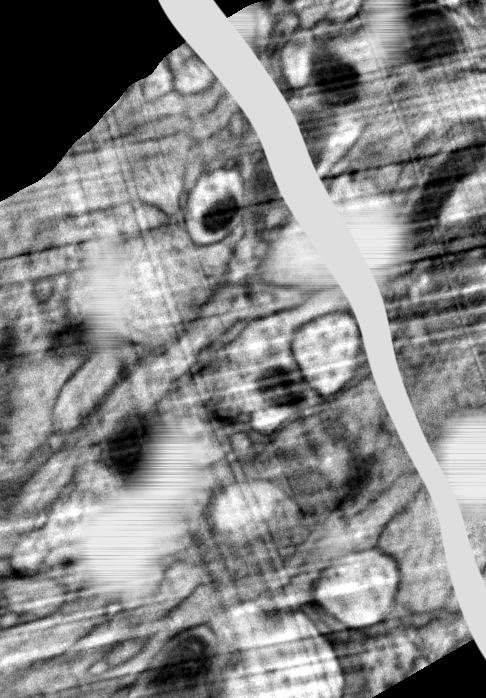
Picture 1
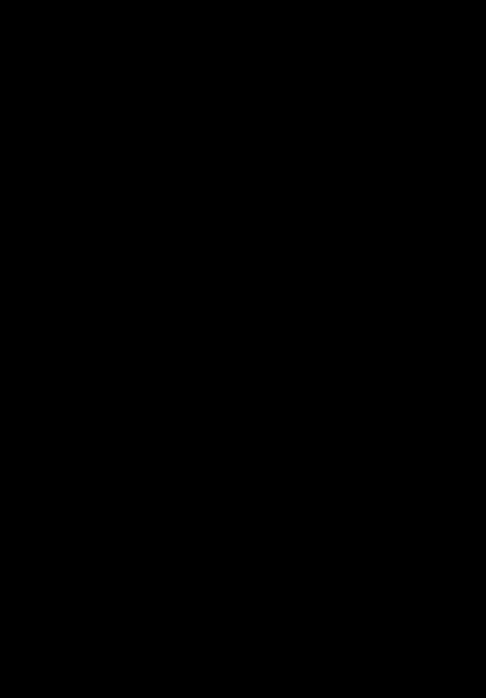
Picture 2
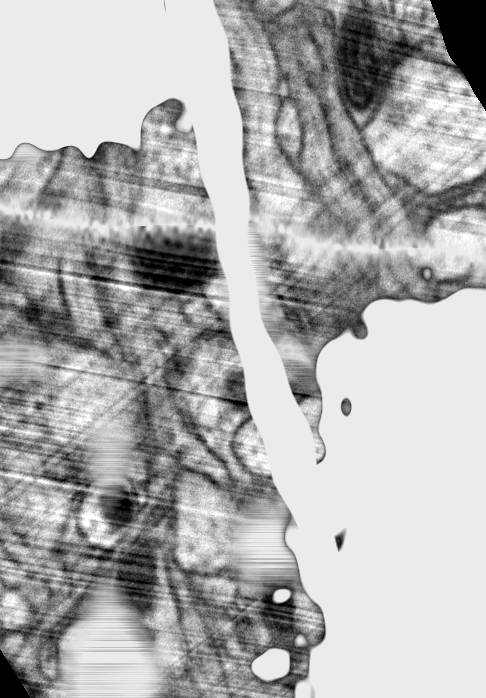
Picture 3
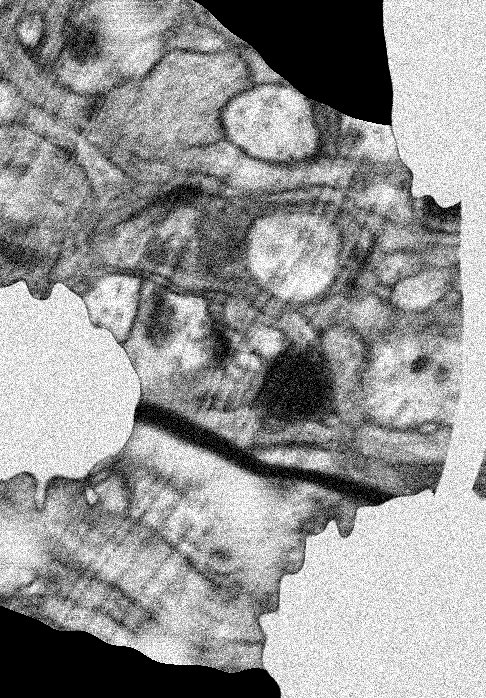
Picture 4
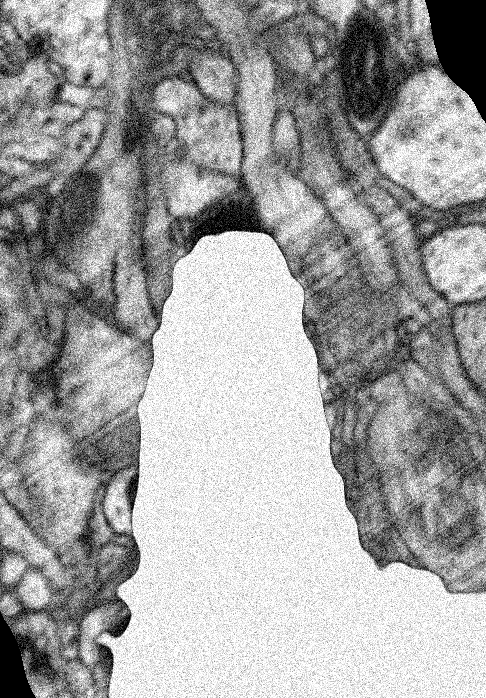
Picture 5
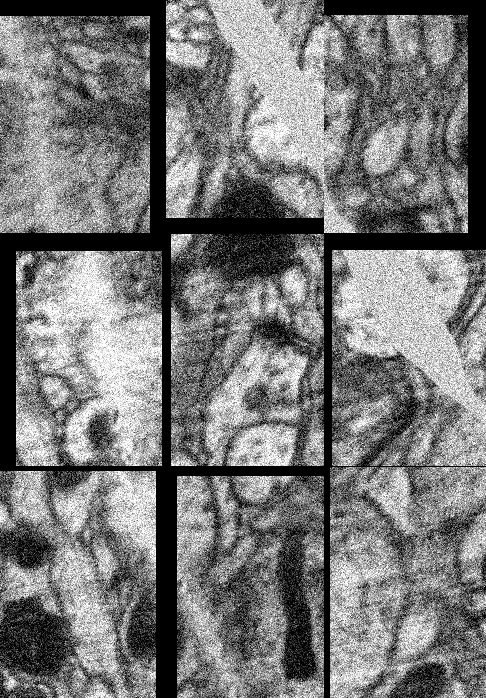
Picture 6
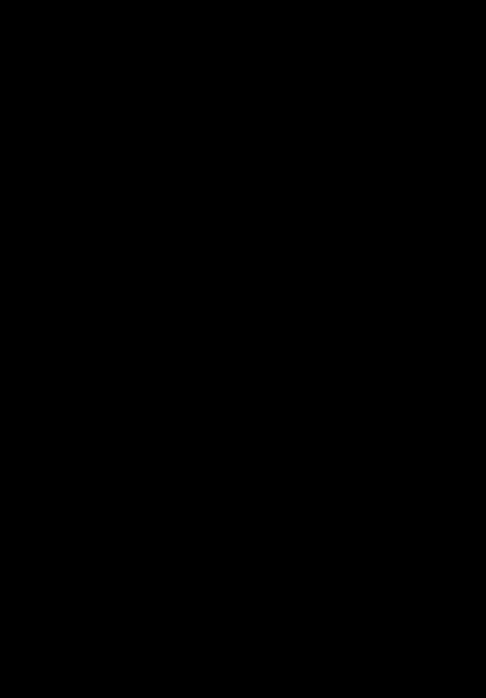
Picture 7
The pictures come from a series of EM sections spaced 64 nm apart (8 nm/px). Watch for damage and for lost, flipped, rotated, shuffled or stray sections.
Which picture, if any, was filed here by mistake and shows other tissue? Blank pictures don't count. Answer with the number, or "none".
none

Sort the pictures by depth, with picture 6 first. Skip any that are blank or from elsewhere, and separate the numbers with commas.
6, 4, 1, 3, 5

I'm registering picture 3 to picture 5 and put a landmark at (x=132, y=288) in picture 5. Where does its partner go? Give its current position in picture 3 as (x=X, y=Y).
(x=81, y=302)

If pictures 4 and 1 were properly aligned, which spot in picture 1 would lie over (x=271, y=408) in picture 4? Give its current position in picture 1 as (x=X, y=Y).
(x=139, y=416)

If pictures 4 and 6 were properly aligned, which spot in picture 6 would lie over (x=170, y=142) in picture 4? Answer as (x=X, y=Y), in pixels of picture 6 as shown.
(x=453, y=441)

